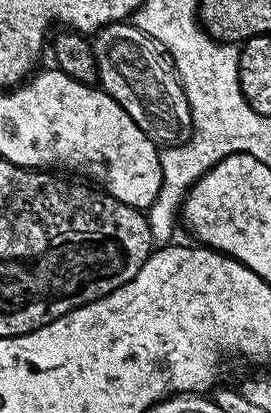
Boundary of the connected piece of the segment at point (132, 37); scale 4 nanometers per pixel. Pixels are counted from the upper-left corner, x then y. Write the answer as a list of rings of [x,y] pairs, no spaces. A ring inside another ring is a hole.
[[[129,21],[114,22],[111,26],[105,26],[103,30],[99,30],[93,35],[92,49],[98,65],[98,82],[101,89],[105,90],[108,96],[112,96],[112,100],[116,100],[116,104],[120,104],[120,108],[124,108],[124,112],[128,112],[128,116],[132,116],[132,120],[136,120],[138,127],[152,141],[168,147],[181,144],[190,137],[192,116],[186,93],[174,72],[169,57],[158,51],[159,45],[156,40],[149,38],[143,30],[138,29]]]

